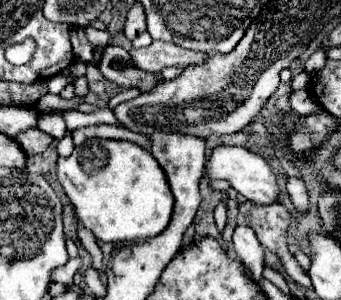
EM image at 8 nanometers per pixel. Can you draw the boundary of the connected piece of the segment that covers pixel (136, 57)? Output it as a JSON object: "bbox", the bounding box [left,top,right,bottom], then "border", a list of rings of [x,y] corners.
{"bbox":[130,42,206,74],"border":[[[152,42],[150,46],[140,48],[140,50],[132,48],[130,58],[136,68],[140,68],[144,72],[158,74],[166,66],[182,66],[184,68],[188,64],[196,64],[200,60],[206,60],[206,54],[176,48],[176,44],[168,44],[168,42]]]}

